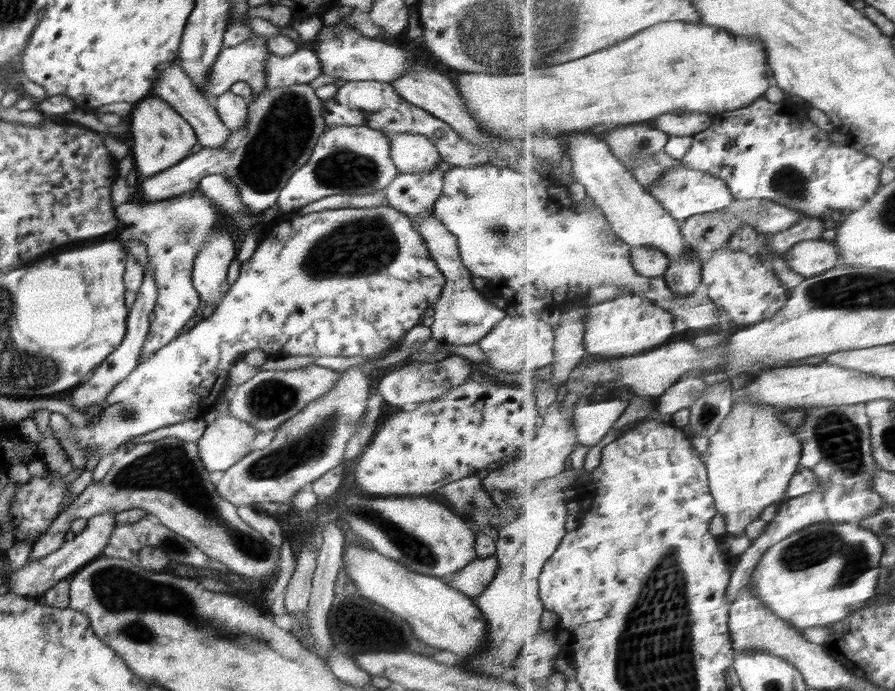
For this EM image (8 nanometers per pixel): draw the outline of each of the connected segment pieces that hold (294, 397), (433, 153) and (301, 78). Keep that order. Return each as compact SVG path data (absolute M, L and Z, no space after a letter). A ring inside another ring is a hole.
M315 365L295 370L261 370L244 383L234 386L228 394L227 414L250 424L258 433L274 431L312 400L328 393L338 377L339 372Z
M401 132L388 134L390 158L402 173L422 173L442 167L436 145L422 134Z
M298 49L294 54L284 58L270 54L264 71L265 87L272 88L298 83L309 84L323 73L316 51L308 49Z

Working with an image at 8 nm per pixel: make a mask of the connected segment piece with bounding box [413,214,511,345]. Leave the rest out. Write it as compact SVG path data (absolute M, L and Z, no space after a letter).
M434 214L428 217L416 217L413 220L416 232L424 238L429 254L435 260L436 266L442 272L446 283L440 292L438 300L431 305L434 309L434 324L430 326L431 337L444 344L474 344L480 341L500 320L503 320L511 311L489 291L475 289L472 285L473 275L464 266L458 250L457 238L454 236Z

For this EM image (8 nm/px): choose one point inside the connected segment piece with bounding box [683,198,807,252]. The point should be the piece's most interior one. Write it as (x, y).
(709, 232)

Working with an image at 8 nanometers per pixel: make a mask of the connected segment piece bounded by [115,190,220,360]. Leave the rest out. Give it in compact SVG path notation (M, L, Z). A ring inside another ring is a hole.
M196 190L172 196L169 199L162 199L161 201L145 202L144 204L138 204L138 206L129 202L122 203L115 207L115 213L117 219L126 226L122 230L122 240L126 240L124 245L132 239L143 242L147 246L148 259L152 263L152 267L154 267L157 302L153 311L154 320L150 322L144 345L142 345L142 351L140 351L140 360L142 360L142 357L152 357L153 352L158 351L162 346L177 338L189 325L199 318L196 311L201 298L192 284L192 265L194 265L196 260L196 253L202 249L204 239L212 233L212 229L216 229L220 210L214 205L212 200L208 200L202 192Z

